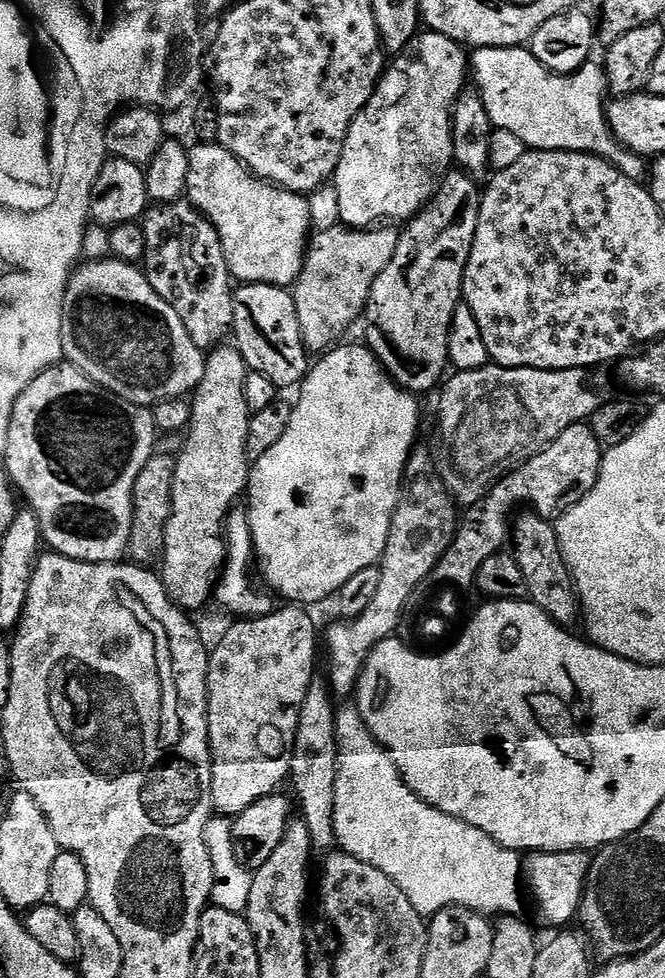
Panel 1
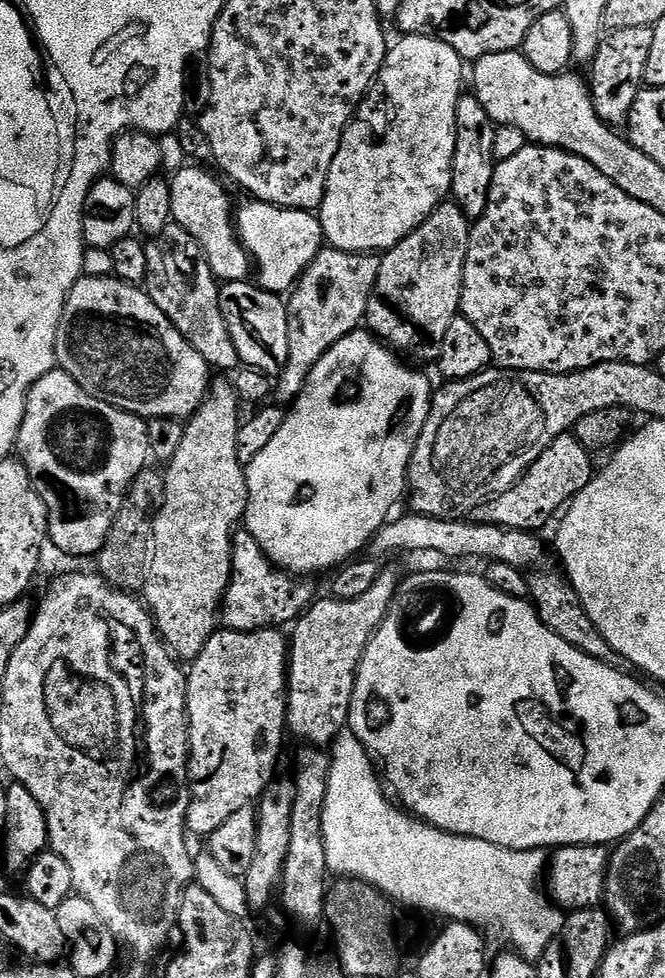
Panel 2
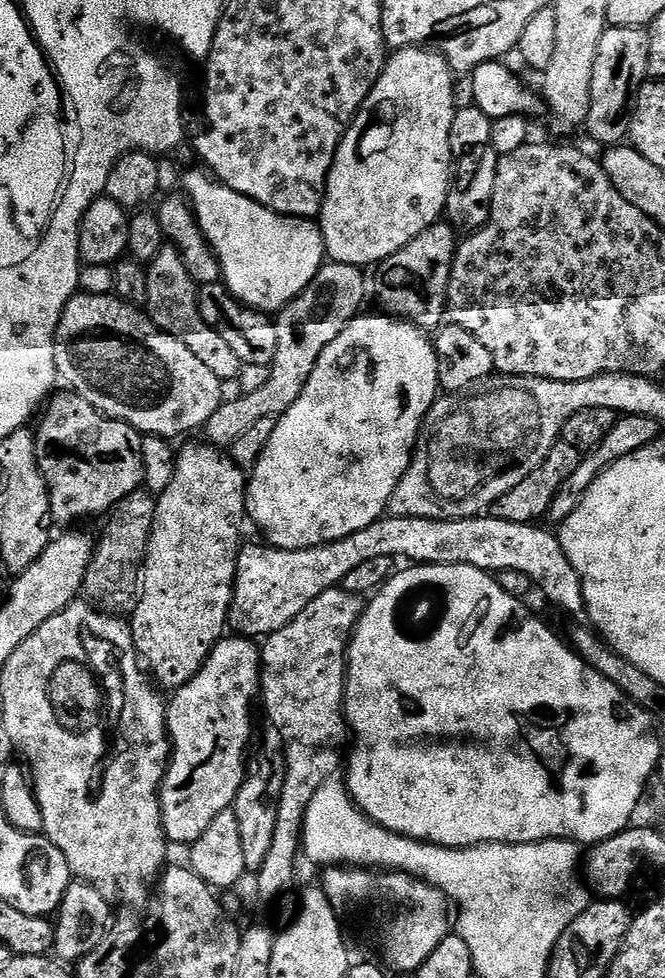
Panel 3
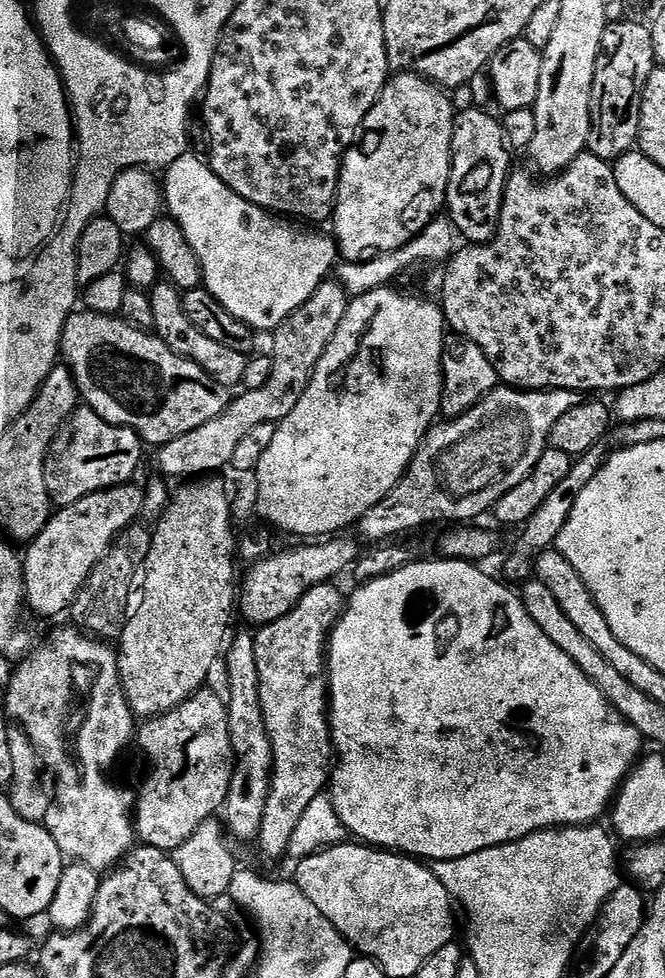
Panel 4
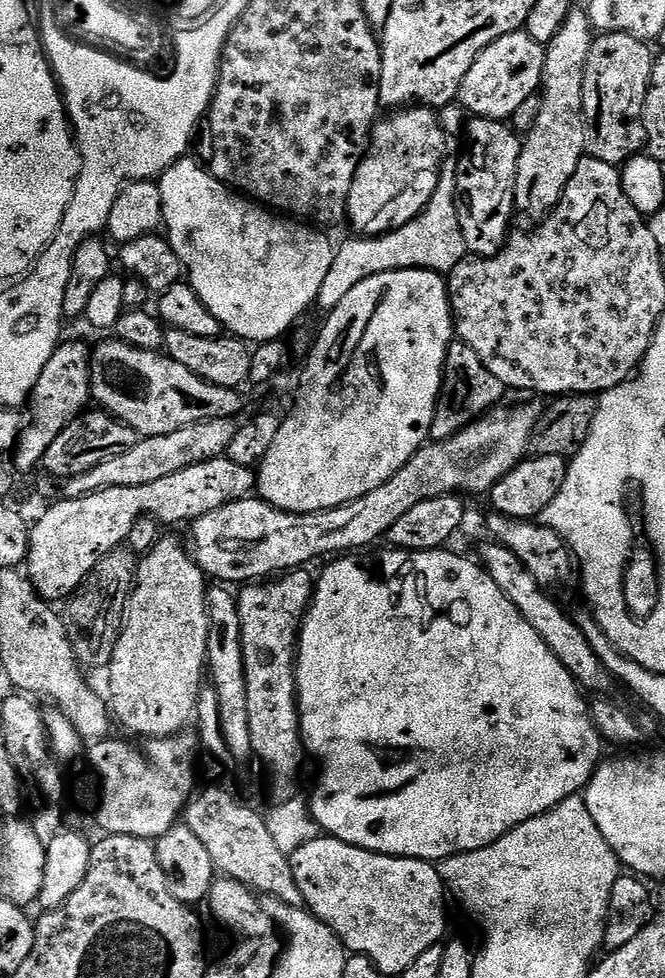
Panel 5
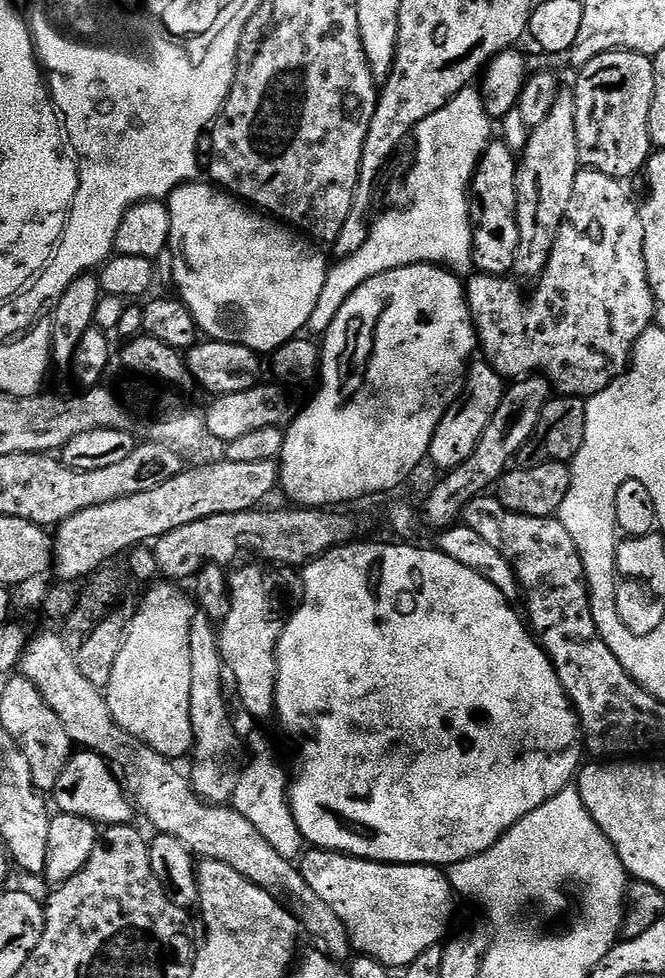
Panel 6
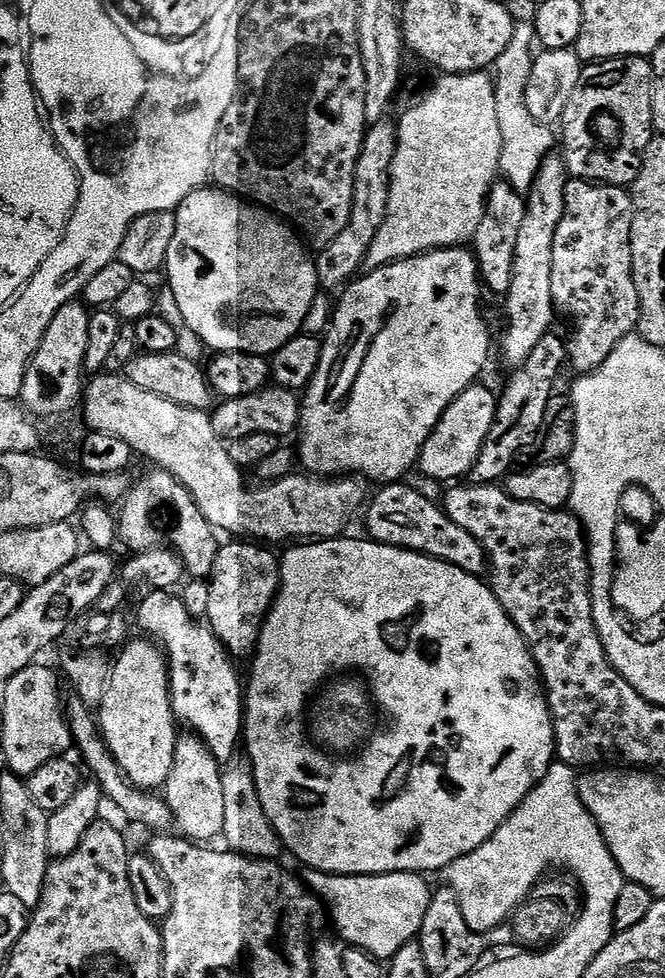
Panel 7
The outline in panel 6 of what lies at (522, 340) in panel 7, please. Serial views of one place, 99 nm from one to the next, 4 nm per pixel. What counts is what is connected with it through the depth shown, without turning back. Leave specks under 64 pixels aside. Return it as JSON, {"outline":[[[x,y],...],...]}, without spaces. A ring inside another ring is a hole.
{"outline":[[[561,91],[554,102],[554,110],[550,110],[546,117],[546,122],[531,129],[528,143],[519,157],[516,169],[518,250],[514,254],[514,272],[517,277],[541,276],[552,253],[556,235],[560,233],[570,194],[574,190],[574,178],[581,167],[574,130],[575,109],[573,93]]]}

